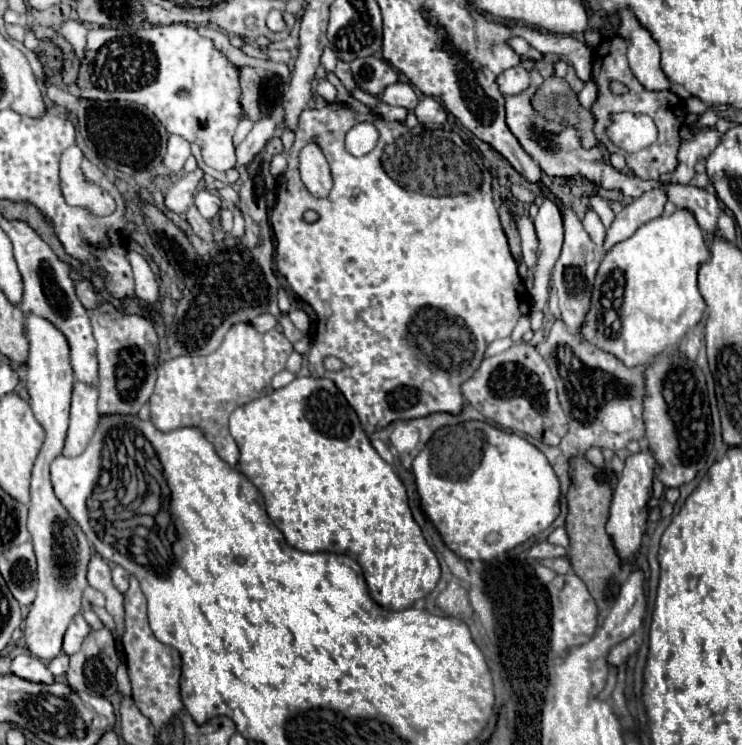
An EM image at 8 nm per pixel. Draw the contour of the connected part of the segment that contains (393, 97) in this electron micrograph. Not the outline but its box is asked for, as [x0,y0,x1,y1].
[380,82,418,110]

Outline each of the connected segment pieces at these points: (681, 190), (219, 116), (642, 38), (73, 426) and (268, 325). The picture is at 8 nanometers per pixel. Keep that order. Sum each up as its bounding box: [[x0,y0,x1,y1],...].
[[668,184,720,232],[78,24,240,170],[618,10,670,90],[64,384,100,458],[252,314,278,332]]

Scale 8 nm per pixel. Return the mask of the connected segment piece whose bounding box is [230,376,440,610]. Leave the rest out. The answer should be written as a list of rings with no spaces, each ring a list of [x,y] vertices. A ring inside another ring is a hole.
[[[296,376],[288,386],[280,388],[280,390],[272,390],[270,394],[264,394],[244,406],[238,406],[232,414],[230,414],[230,434],[236,440],[238,448],[240,448],[240,460],[238,460],[238,468],[240,472],[260,490],[260,494],[264,496],[266,502],[266,512],[270,516],[270,520],[278,526],[278,530],[284,534],[286,542],[302,552],[334,552],[334,554],[346,554],[350,558],[354,558],[366,578],[370,596],[384,608],[388,610],[404,610],[410,608],[418,598],[426,598],[434,588],[436,582],[440,578],[440,564],[436,554],[430,550],[430,546],[426,544],[420,526],[414,522],[410,508],[408,508],[408,500],[406,500],[406,488],[400,482],[400,478],[396,476],[394,468],[384,462],[380,458],[380,454],[374,450],[374,446],[370,444],[366,432],[360,426],[360,420],[356,416],[356,412],[350,408],[350,404],[346,402],[344,394],[336,388],[336,384],[328,378],[300,378]]]

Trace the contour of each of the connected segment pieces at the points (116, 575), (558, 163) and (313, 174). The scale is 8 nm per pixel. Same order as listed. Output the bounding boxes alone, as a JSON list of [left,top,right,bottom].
[[112,566,128,592],[506,68,658,198],[300,142,332,196]]

